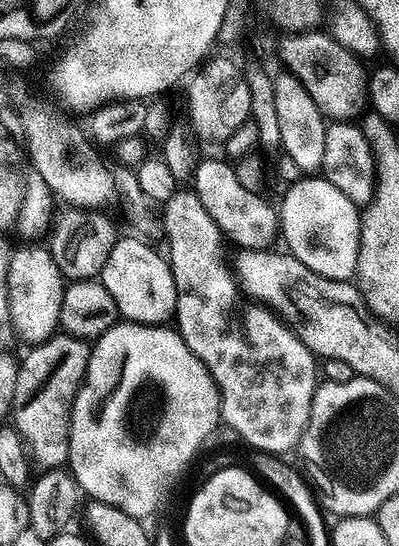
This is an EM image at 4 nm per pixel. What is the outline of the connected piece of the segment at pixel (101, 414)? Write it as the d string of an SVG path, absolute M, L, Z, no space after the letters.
M118 322L111 326L103 335L98 336L89 353L89 365L85 376L81 380L81 388L73 403L73 413L69 419L69 458L67 461L68 471L77 479L77 487L82 493L86 492L89 500L107 502L107 506L119 506L123 514L131 514L138 518L146 518L157 508L165 487L169 484L172 476L177 476L193 460L197 451L202 451L204 438L217 424L222 423L221 418L221 395L203 362L195 358L195 354L183 342L181 333L173 326L158 326L156 324L134 324L132 322Z

